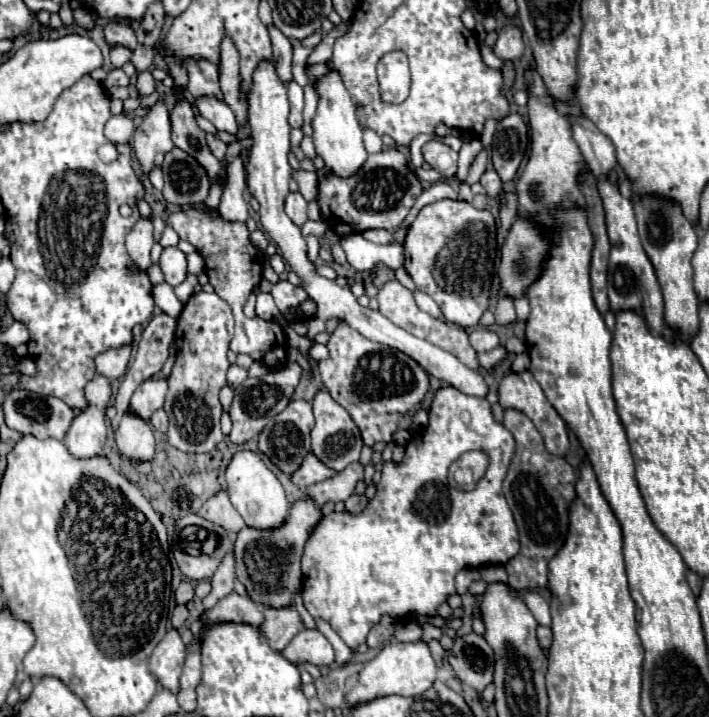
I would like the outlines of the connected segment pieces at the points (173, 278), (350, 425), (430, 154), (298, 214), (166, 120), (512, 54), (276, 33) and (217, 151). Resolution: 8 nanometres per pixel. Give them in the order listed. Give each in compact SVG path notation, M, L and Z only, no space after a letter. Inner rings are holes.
M164 247L160 257L160 267L164 273L164 281L172 287L180 285L188 271L186 271L186 255L178 247Z
M318 391L312 399L312 409L314 409L314 417L316 417L316 425L312 429L312 453L330 469L340 471L346 465L358 461L360 457L360 449L362 449L362 437L360 431L356 429L354 421L348 417L346 409L336 405L336 401L332 401L332 397L326 391Z
M430 141L424 145L422 149L426 163L436 169L438 173L442 173L446 179L452 179L456 175L456 167L458 167L458 153L452 151L446 143L440 141Z
M290 193L286 197L286 215L290 217L290 221L298 227L302 227L306 221L308 221L308 215L306 215L306 199L300 195L300 193Z
M162 97L154 107L150 107L148 115L138 125L132 139L132 147L146 173L150 173L154 165L162 165L164 155L174 149L170 105Z
M506 25L498 33L498 41L494 43L492 51L502 61L518 61L520 55L522 55L522 51L524 51L522 31L518 27L514 27L514 25Z
M268 25L268 35L272 41L272 55L274 55L276 71L280 73L282 81L288 83L292 79L292 45L288 37L274 25Z
M206 133L206 141L208 141L208 147L210 147L210 151L218 157L218 159L224 159L224 155L226 155L226 143L222 143L216 135L212 135L212 133Z

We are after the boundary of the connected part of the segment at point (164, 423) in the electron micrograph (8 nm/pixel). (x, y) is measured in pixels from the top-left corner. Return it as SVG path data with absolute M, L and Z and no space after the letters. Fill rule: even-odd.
M158 409L152 417L150 417L150 423L158 429L158 431L162 431L162 433L166 433L168 431L168 415L164 413L164 409Z

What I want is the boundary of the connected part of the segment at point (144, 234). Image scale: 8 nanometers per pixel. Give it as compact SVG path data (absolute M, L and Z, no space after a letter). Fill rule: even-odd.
M150 217L140 219L126 237L126 249L132 257L132 261L136 261L136 265L144 271L148 271L148 267L152 265L150 249L154 243L156 243L154 241L154 225L152 225Z

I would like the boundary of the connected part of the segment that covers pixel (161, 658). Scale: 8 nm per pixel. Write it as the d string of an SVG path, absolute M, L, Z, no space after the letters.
M172 627L170 631L166 631L164 639L154 647L148 667L152 669L152 673L156 675L158 683L164 689L178 693L178 677L182 673L184 659L186 659L186 647L180 639L178 629Z

